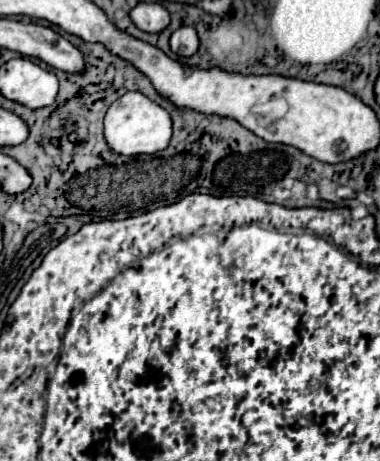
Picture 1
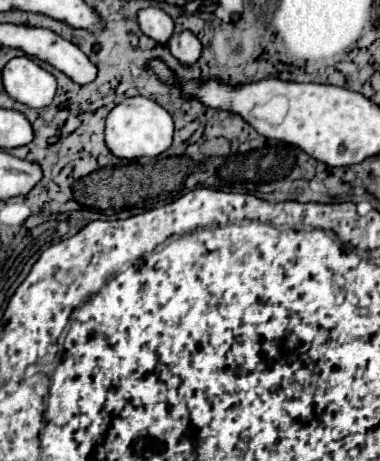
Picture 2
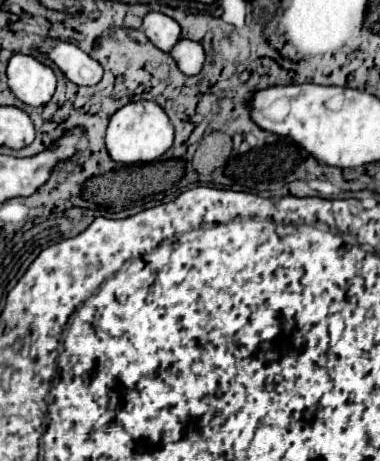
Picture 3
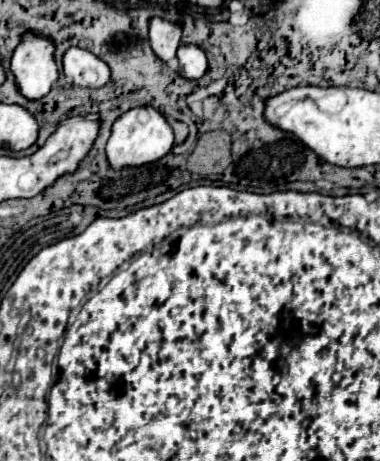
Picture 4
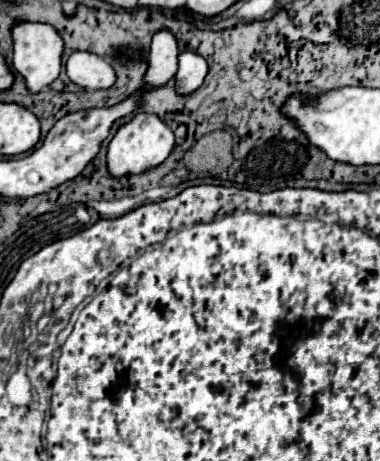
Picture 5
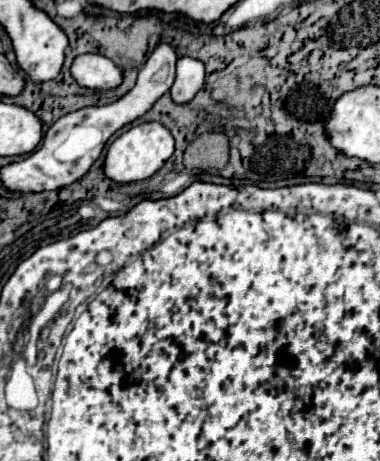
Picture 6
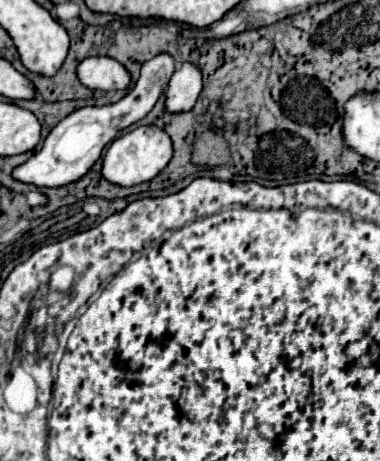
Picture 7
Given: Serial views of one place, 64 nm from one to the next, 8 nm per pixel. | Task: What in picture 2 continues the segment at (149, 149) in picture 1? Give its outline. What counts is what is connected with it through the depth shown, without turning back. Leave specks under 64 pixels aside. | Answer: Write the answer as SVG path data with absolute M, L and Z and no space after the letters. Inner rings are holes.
M134 96L118 104L108 114L108 120L106 120L106 144L116 158L124 158L124 160L134 160L142 156L154 158L162 154L164 150L170 148L172 134L174 134L172 116L154 100L142 98L142 96Z

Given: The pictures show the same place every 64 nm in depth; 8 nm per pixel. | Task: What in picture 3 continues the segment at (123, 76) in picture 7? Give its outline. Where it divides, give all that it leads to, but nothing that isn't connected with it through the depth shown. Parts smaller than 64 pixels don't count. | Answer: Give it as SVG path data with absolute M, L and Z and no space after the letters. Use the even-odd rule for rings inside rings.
M44 40L38 46L38 52L50 56L56 62L56 66L64 72L64 76L78 86L94 86L104 76L104 68L100 68L100 62L96 62L76 44L68 42L52 44L52 40Z

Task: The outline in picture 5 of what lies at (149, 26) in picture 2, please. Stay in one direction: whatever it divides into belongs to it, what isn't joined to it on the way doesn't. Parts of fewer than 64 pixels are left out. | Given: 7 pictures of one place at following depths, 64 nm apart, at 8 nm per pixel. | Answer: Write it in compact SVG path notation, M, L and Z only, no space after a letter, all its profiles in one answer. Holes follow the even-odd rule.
M162 30L156 32L152 38L152 50L148 56L148 68L144 74L144 86L146 88L162 88L176 76L178 68L178 46L176 38Z

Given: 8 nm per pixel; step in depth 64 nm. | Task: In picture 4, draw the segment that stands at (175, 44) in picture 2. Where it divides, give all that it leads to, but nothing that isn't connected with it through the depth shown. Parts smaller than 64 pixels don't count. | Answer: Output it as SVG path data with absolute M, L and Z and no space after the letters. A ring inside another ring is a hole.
M180 46L178 48L178 74L184 76L184 80L200 80L206 70L208 70L208 62L204 52L198 46Z

